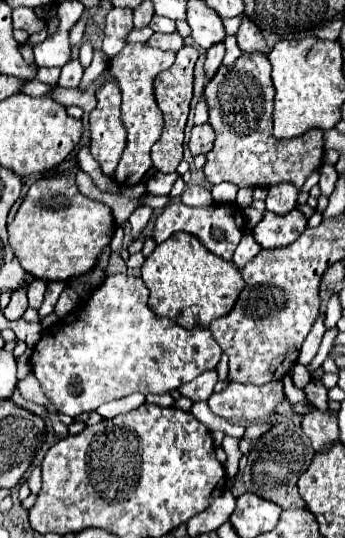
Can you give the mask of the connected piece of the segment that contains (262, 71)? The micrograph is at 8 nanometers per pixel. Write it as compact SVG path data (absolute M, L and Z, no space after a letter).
M243 53L233 65L229 67L221 65L217 69L213 81L209 81L205 87L205 101L209 105L209 125L215 129L217 135L213 149L205 155L207 163L203 167L203 173L209 183L215 185L221 181L231 181L237 187L245 185L271 187L283 181L291 181L295 187L301 189L307 177L323 165L325 147L321 129L309 129L305 137L293 137L293 139L273 137L273 95L275 89L271 83L271 65L265 53Z

